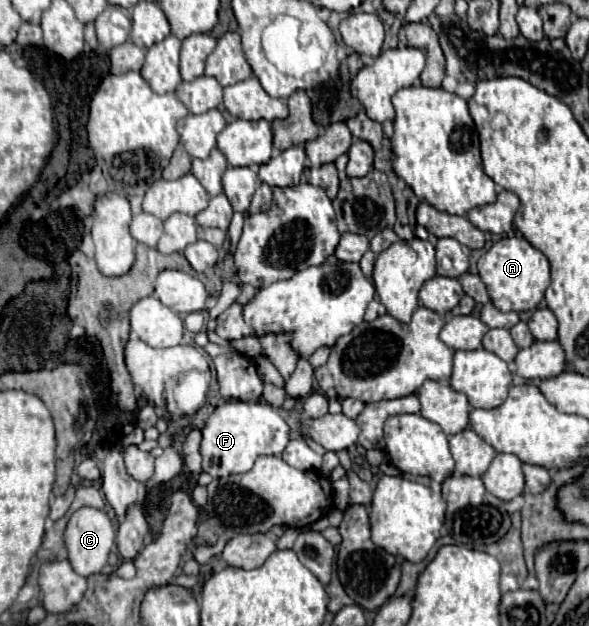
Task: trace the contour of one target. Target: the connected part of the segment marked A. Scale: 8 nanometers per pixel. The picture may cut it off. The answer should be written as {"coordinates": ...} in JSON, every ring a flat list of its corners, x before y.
{"coordinates":[[504,237,494,243,478,261,478,275,488,289,490,301,500,311,536,309,550,285,550,263,524,237]]}

